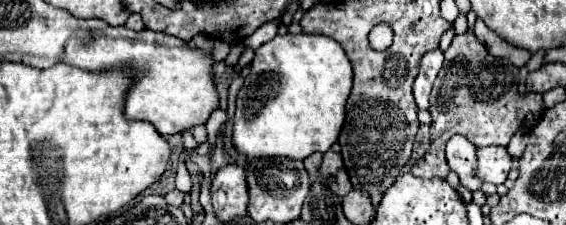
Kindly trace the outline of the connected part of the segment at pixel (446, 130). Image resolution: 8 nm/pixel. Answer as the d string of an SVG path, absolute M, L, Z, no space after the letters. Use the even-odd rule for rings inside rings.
M473 31L455 35L451 47L445 51L445 63L435 79L429 99L429 113L433 115L431 147L421 159L415 161L411 173L415 177L445 179L449 173L449 165L445 159L445 143L453 135L467 137L475 147L509 143L527 113L541 115L545 111L543 95L533 91L521 95L517 89L519 83L519 67L515 67L511 61L501 61L493 57L485 49L485 45L473 35Z

